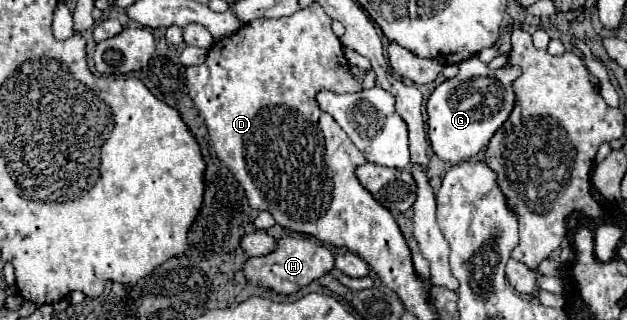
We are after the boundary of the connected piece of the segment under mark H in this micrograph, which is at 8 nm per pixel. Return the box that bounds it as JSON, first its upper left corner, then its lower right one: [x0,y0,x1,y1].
[244,238,334,294]

